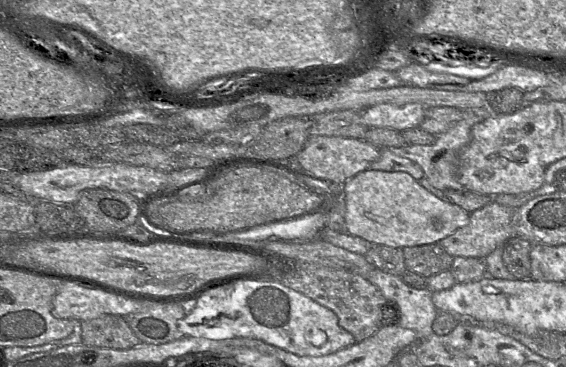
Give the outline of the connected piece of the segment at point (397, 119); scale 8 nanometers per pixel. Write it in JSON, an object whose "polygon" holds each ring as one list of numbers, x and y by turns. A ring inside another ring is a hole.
{"polygon":[[381,103,374,106,370,106,367,109,364,109,361,113,361,116,363,124,368,128,387,127,396,129,398,131,404,131,407,129,416,128,421,124,421,122,425,118,425,108,430,108,430,107,424,107,418,103,407,103,403,105,395,105,392,103]]}

